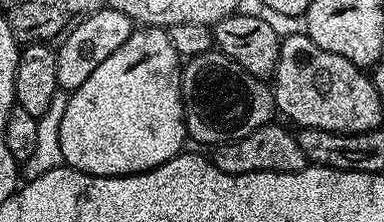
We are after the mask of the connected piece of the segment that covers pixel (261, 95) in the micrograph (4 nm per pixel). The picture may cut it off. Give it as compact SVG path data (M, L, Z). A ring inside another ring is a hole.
M215 48L183 63L180 96L184 99L184 129L187 137L191 141L193 138L201 142L207 148L250 136L250 132L273 121L274 103L269 83L246 72L246 68Z

